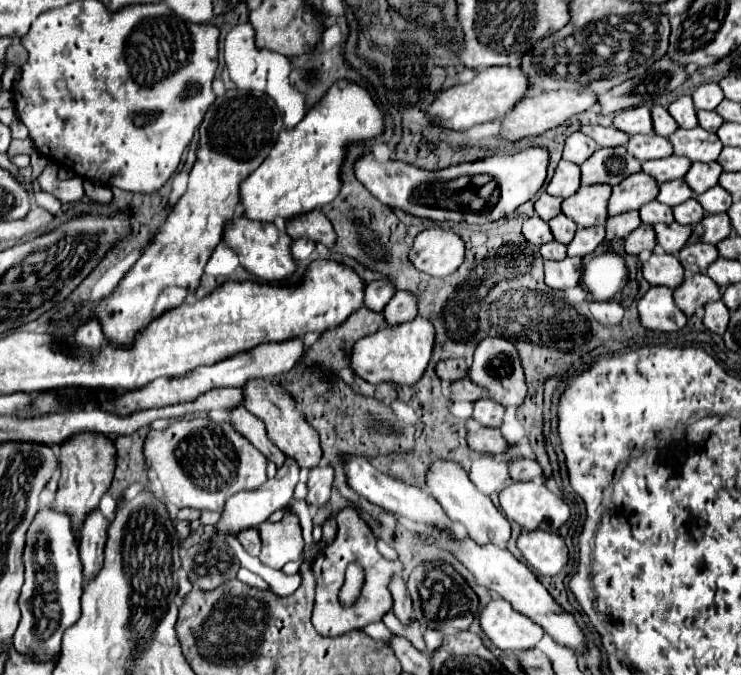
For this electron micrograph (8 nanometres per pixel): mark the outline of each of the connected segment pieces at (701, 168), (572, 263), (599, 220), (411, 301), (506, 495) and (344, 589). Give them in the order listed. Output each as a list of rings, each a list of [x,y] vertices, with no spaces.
[[[695,162],[695,164],[689,168],[689,174],[685,174],[683,180],[687,182],[687,186],[689,186],[695,194],[703,194],[703,192],[707,192],[711,186],[717,184],[721,172],[723,172],[723,168],[717,166],[717,162],[709,162],[709,164]]]
[[[565,258],[561,262],[545,260],[545,284],[549,288],[567,290],[577,286],[581,278],[581,258]]]
[[[581,186],[571,198],[563,200],[561,212],[577,226],[599,226],[607,222],[607,200],[611,186]]]
[[[397,290],[389,304],[383,308],[383,318],[387,326],[399,326],[417,316],[417,296],[411,292]]]
[[[513,482],[499,494],[505,516],[525,530],[559,530],[569,518],[569,506],[535,482]]]
[[[349,564],[347,572],[345,572],[345,582],[339,590],[339,602],[341,606],[353,606],[353,602],[357,602],[361,588],[365,582],[365,572],[359,564]]]

